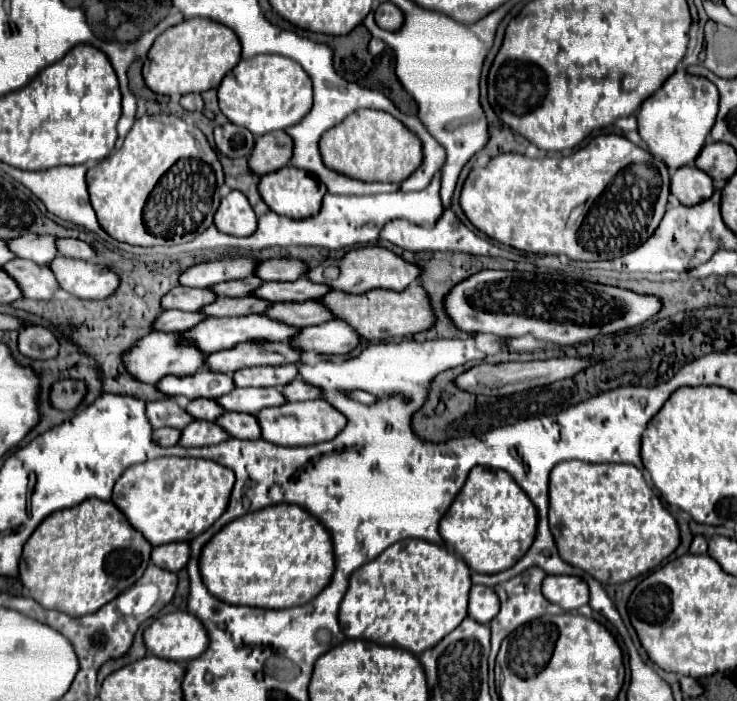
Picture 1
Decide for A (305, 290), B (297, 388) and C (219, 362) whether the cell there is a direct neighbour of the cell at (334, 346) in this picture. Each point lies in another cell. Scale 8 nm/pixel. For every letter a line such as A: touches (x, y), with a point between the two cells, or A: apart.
A: apart
B: apart
C: touches (294, 347)

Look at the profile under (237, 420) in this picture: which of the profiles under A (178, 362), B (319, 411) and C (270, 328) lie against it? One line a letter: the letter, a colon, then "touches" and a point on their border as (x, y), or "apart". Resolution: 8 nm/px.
A: apart
B: touches (258, 425)
C: apart

